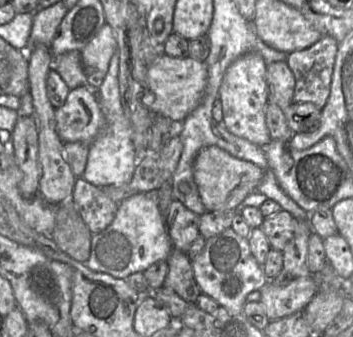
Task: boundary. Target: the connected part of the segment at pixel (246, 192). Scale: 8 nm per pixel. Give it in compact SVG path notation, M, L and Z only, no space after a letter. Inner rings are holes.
M206 146L197 154L193 164L193 176L200 198L208 212L235 210L244 199L257 191L266 170L238 159L218 146Z

